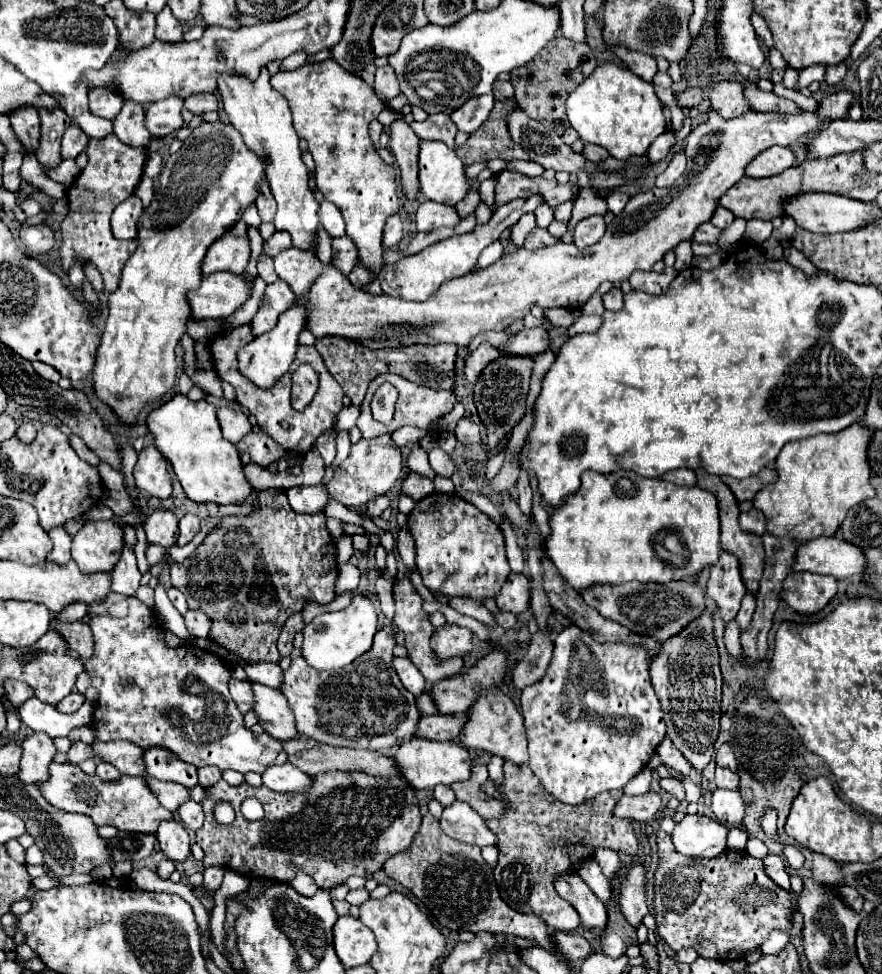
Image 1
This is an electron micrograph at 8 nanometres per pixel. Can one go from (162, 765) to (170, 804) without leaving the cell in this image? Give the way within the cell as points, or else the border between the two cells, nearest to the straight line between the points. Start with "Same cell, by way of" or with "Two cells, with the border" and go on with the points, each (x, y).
Two cells, with the border (146, 773), (149, 774), (149, 776), (152, 776), (153, 778), (158, 778), (164, 781), (173, 781), (182, 784), (183, 786), (186, 786), (189, 789)

